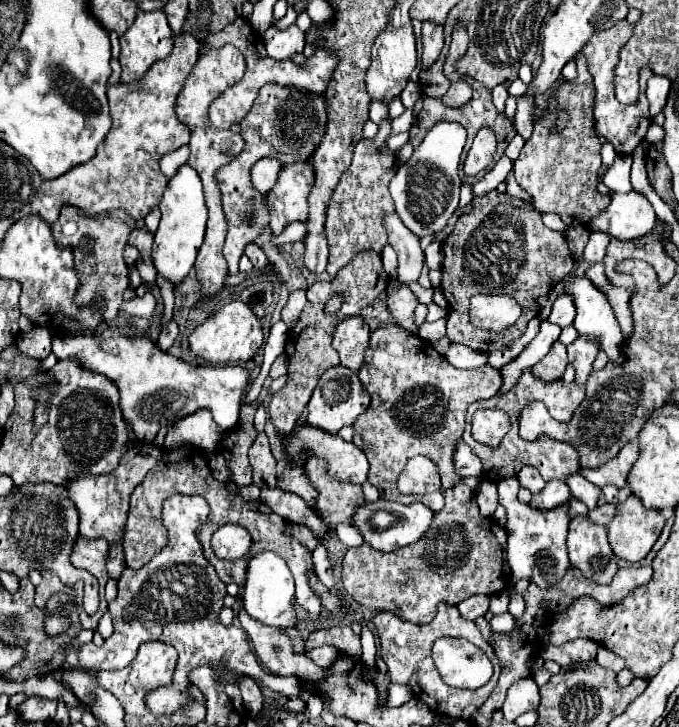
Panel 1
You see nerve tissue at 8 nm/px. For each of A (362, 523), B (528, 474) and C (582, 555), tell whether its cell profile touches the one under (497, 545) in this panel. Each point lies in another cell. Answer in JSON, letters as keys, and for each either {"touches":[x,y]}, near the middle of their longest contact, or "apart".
{"A":{"touches":[402,546]},"B":"apart","C":"apart"}

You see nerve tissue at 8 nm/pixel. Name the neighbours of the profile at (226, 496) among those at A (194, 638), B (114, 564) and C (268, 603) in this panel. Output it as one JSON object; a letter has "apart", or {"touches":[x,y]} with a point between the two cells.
{"A":{"touches":[194,533]},"B":{"touches":[124,554]},"C":{"touches":[285,564]}}

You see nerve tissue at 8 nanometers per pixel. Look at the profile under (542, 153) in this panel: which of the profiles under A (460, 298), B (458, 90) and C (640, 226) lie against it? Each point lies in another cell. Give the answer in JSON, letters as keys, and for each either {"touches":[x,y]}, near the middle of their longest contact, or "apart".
{"A":{"touches":[535,208]},"B":"apart","C":{"touches":[599,212]}}

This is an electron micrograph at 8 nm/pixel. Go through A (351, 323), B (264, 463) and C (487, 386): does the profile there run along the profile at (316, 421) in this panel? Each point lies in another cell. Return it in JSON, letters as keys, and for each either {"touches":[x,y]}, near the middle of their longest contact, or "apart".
{"A":{"touches":[348,368]},"B":"apart","C":{"touches":[368,395]}}

